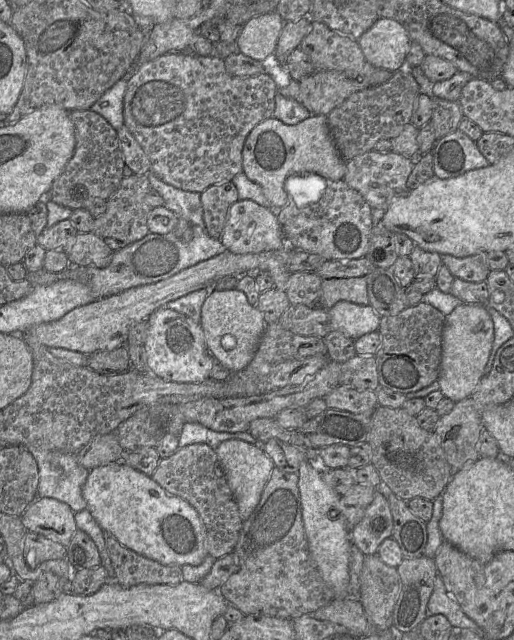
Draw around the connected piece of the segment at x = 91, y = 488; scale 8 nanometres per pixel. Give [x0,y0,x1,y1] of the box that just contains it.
[82,462,207,565]

